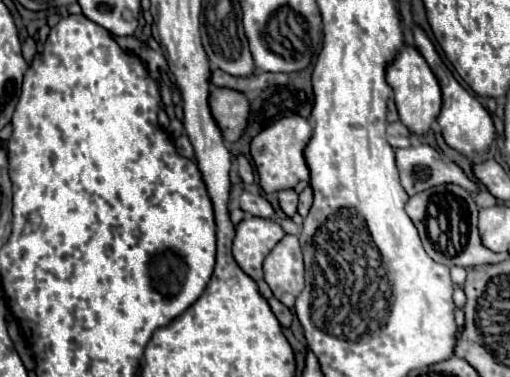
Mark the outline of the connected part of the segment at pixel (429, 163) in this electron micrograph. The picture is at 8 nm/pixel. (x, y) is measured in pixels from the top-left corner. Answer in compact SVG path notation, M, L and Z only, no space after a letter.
M429 145L395 149L395 155L401 185L407 195L415 195L443 183L455 183L467 191L477 187L475 181L465 177L465 173L453 161L445 159Z

